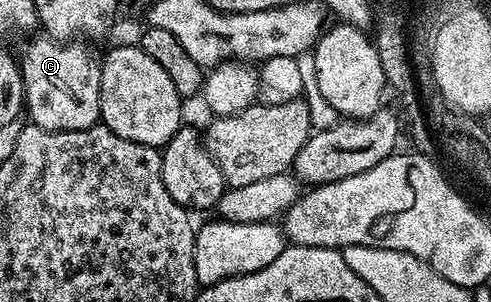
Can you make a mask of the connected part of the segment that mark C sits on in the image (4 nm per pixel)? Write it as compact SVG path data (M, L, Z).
M48 36L40 37L19 54L28 121L44 130L86 130L98 125L101 117L101 62L93 59L84 41L59 42Z

